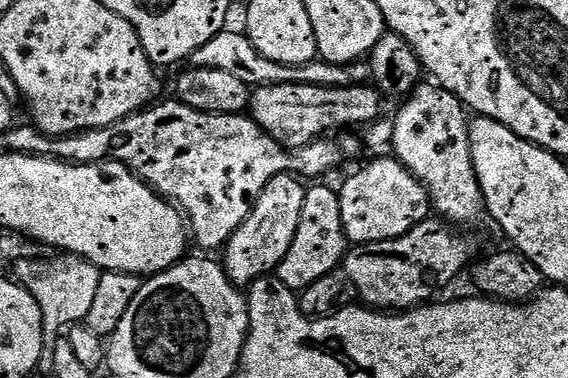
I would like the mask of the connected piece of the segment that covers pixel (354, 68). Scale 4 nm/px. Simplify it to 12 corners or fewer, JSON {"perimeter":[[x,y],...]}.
{"perimeter":[[227,27],[188,58],[249,87],[296,83],[346,89],[371,80],[362,59],[281,65]]}

